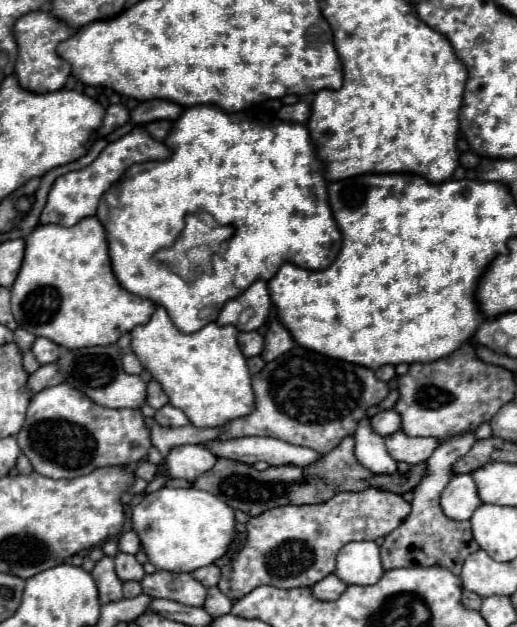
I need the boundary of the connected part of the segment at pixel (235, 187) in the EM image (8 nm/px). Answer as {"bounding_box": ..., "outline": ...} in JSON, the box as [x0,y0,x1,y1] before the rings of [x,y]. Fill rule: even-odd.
{"bounding_box":[96,104,342,334],"outline":[[[202,104],[184,110],[184,114],[174,122],[166,146],[170,146],[172,156],[162,162],[144,162],[126,170],[130,174],[124,174],[124,178],[103,195],[96,216],[106,226],[110,258],[118,282],[122,282],[122,286],[132,294],[154,298],[158,306],[168,310],[178,330],[192,334],[216,320],[228,300],[240,296],[256,280],[270,280],[286,260],[308,270],[322,270],[332,264],[332,246],[334,258],[338,256],[342,234],[330,212],[324,162],[318,158],[316,146],[304,124],[276,122],[272,126],[262,126],[242,120],[240,114],[230,114],[218,106]],[[198,212],[212,214],[218,224],[230,224],[234,234],[228,240],[224,256],[212,256],[212,274],[197,272],[194,282],[184,282],[176,272],[158,266],[152,258],[158,250],[174,242],[186,214]]]}

